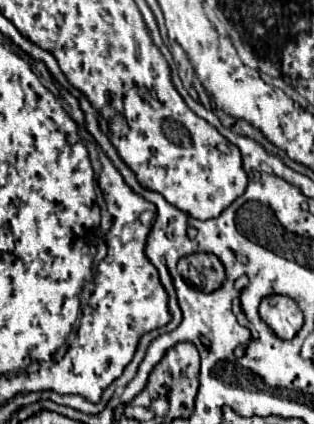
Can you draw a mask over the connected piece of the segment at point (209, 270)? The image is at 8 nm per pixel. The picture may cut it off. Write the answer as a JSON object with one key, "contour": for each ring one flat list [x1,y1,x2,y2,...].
{"contour":[[211,253,187,255,177,263,179,275,203,293,211,293,225,283,223,263]]}

